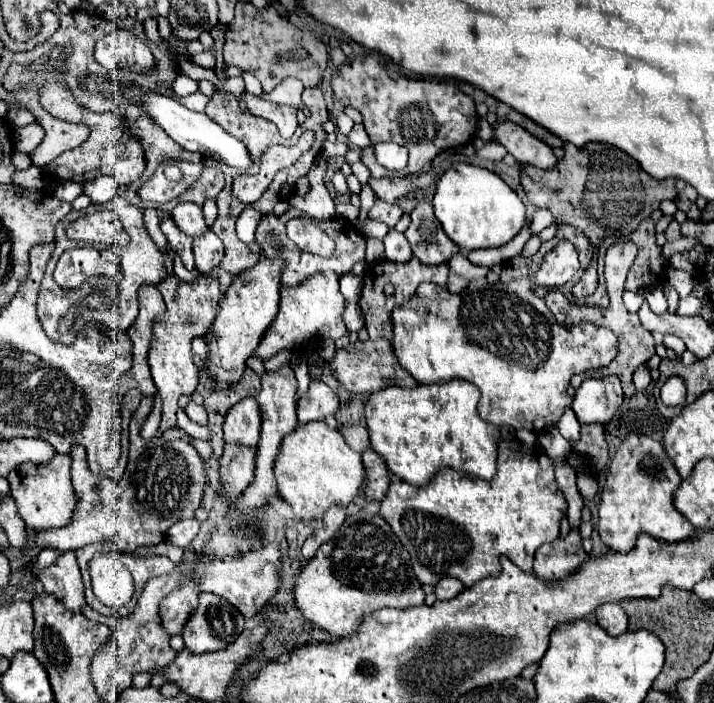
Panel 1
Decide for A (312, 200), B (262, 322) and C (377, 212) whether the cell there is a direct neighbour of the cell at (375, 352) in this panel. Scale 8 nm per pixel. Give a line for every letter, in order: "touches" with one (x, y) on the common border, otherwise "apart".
A: apart
B: apart
C: apart

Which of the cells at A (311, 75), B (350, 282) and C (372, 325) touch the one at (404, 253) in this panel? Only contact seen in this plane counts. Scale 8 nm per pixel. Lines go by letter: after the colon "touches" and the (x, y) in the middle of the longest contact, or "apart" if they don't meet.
A: apart
B: apart
C: touches (399, 262)

